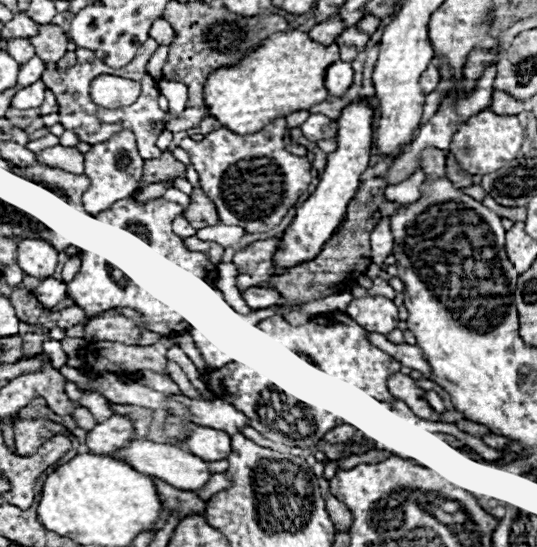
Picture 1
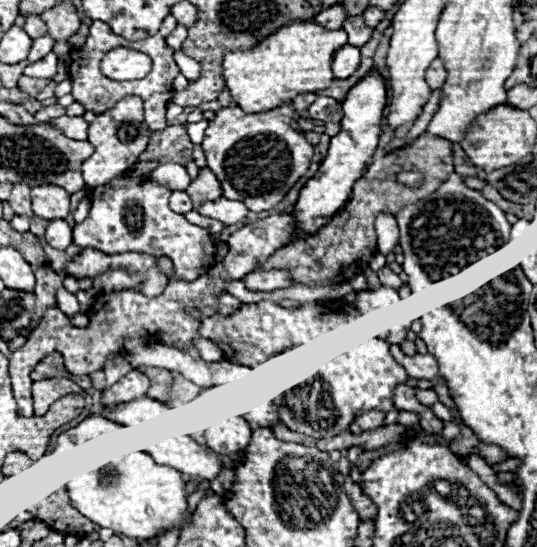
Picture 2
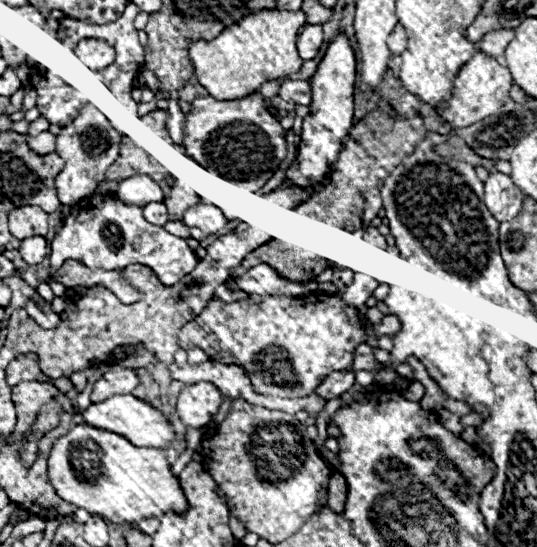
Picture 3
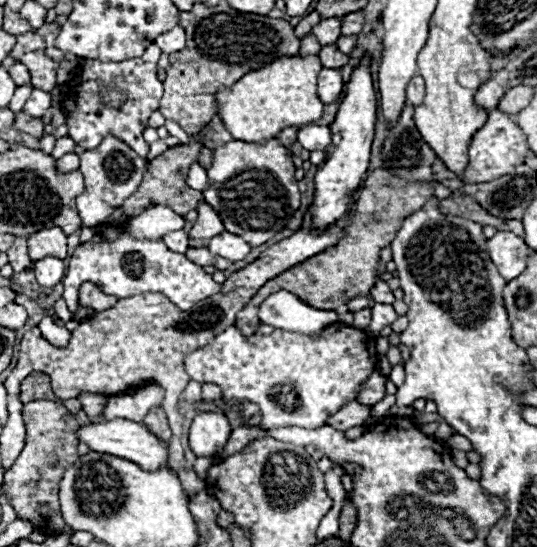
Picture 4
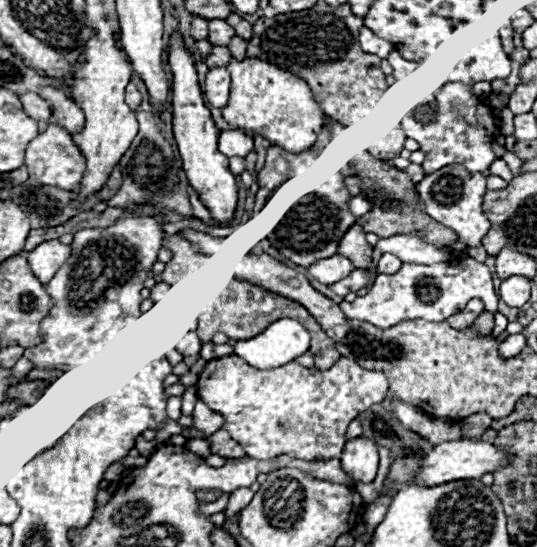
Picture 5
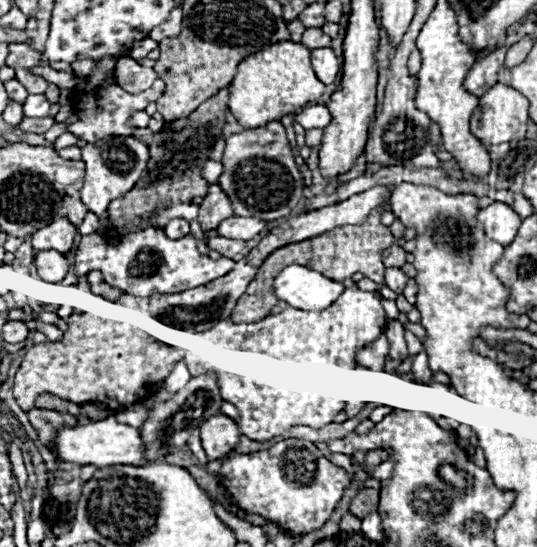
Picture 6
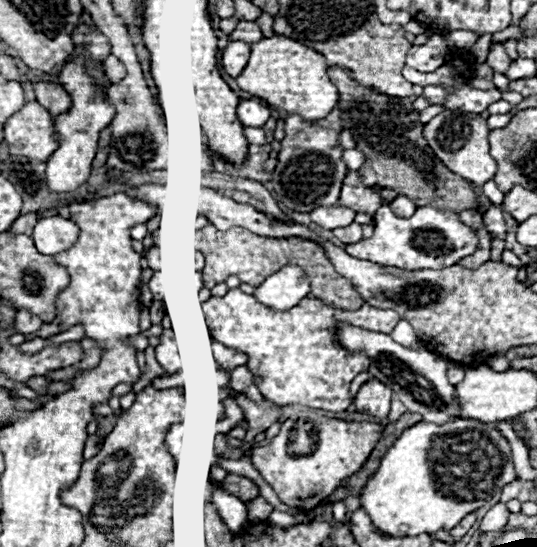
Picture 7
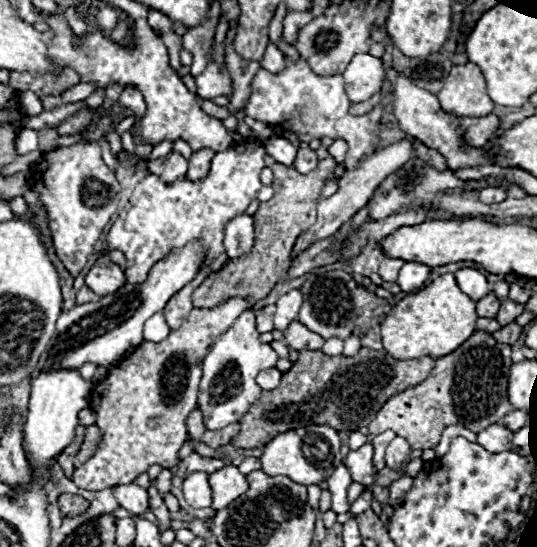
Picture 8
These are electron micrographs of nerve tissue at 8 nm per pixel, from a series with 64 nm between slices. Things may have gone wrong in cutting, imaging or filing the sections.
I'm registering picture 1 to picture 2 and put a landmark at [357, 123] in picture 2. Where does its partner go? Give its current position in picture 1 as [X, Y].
[350, 139]

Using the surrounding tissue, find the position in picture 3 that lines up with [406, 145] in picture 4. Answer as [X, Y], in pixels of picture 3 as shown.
[390, 92]

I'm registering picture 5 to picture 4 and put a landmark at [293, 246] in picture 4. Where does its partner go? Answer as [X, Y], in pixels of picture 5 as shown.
[273, 271]

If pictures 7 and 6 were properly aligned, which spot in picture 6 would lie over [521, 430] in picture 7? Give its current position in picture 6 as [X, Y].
[68, 481]

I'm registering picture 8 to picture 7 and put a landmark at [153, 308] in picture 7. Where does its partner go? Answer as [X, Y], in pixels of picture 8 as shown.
[259, 134]

